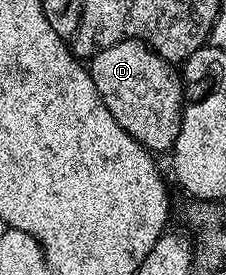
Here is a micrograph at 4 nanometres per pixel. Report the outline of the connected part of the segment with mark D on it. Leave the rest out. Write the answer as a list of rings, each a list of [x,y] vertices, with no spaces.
[[[123,41],[97,49],[90,59],[90,72],[102,103],[138,144],[156,155],[173,148],[182,112],[182,77],[173,62],[162,59],[142,41]]]

